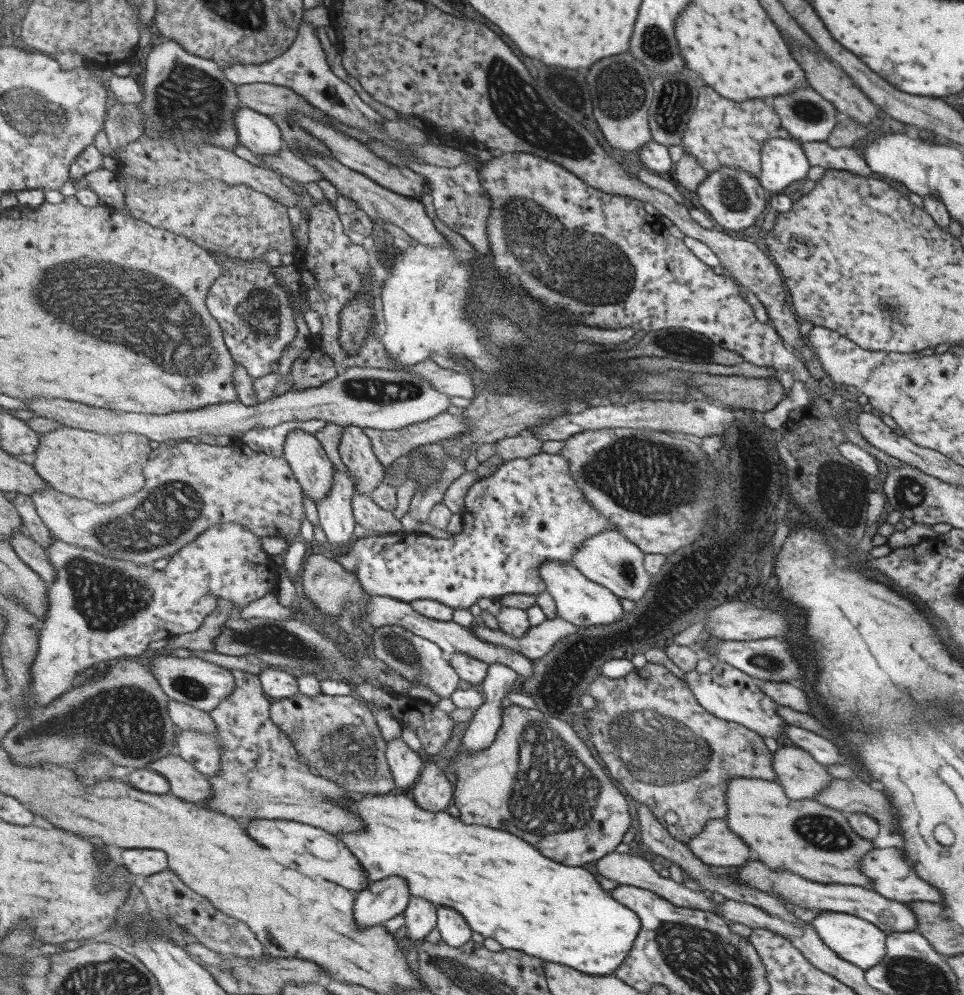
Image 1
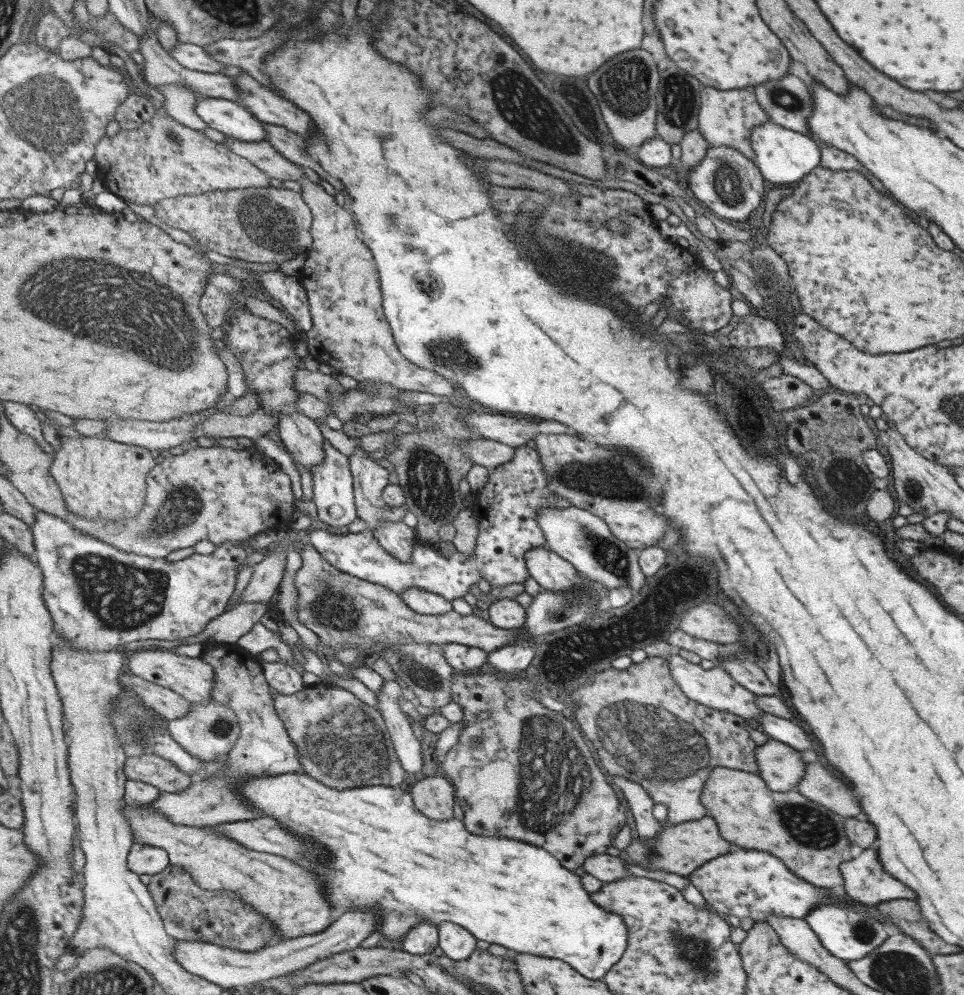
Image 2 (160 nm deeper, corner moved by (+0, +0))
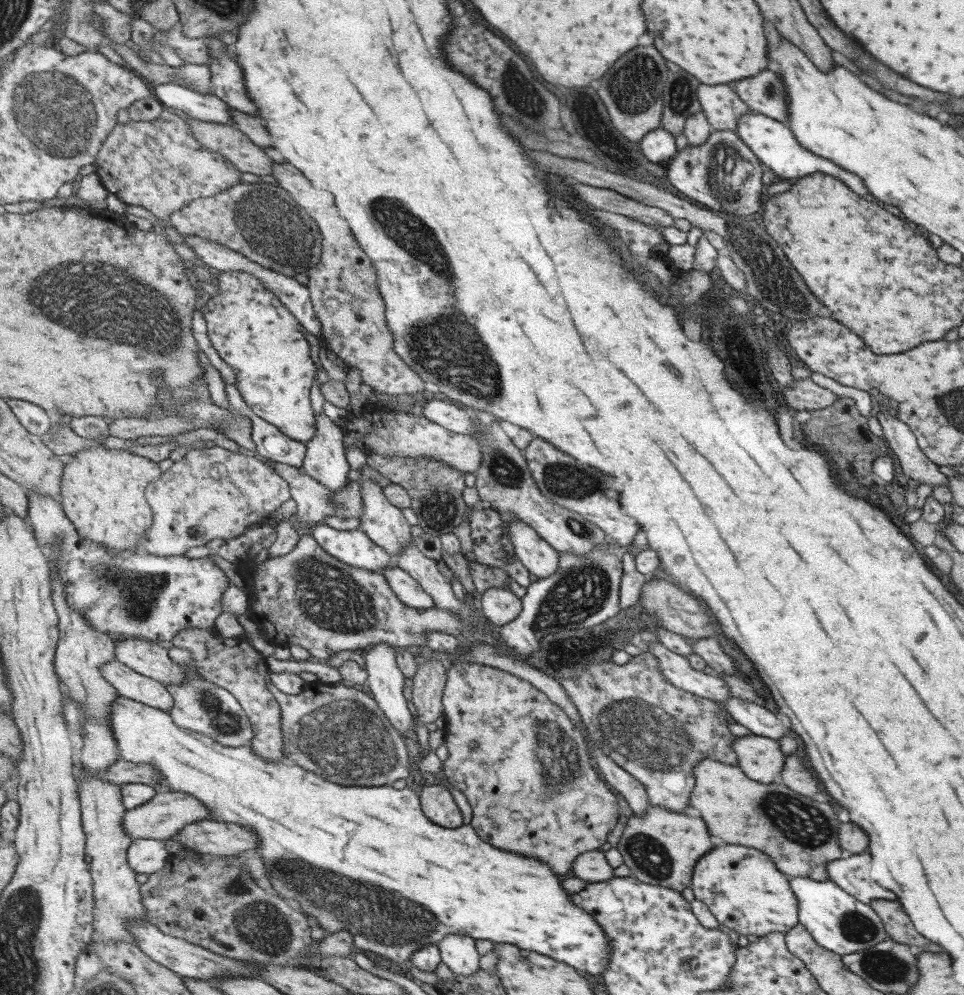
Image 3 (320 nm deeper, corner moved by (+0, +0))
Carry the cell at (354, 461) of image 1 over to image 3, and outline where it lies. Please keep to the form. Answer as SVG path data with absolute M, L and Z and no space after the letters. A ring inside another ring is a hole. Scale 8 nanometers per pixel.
M361 479L361 482L364 504L360 528L397 560L399 553L413 543L411 524L403 516L403 510L393 505L377 482L370 479Z

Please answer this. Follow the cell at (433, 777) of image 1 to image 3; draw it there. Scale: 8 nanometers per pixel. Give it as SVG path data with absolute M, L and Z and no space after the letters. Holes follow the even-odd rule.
M437 781L434 785L423 788L421 802L425 814L434 823L439 826L457 828L464 825L463 814L448 789L446 784Z

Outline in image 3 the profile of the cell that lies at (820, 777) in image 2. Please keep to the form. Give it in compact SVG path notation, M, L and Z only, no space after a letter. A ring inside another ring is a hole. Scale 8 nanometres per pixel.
M784 755L784 764L779 774L779 782L787 789L813 799L817 794L817 780L813 774L803 766L801 759L793 755Z

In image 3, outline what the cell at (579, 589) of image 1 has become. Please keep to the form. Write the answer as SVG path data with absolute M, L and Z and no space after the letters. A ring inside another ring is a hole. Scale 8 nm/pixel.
M524 521L512 524L513 545L517 557L537 578L551 578L560 570L560 553Z

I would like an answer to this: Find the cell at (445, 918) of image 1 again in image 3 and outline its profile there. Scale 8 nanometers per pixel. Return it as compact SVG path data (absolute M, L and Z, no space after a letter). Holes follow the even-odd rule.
M465 934L446 936L438 945L442 962L457 974L471 976L481 968L481 954L477 950L477 939Z

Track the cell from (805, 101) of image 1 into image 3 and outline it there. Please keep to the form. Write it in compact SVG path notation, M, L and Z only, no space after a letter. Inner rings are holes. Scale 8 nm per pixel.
M773 68L763 70L752 77L733 81L729 86L749 111L786 123L787 95L779 75Z

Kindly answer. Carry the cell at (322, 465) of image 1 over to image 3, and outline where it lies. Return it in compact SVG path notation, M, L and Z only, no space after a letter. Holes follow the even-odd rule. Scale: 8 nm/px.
M218 271L216 283L220 291L215 296L206 296L208 301L201 308L213 346L236 370L236 385L254 413L279 427L287 436L307 444L317 434L317 414L311 400L317 366L311 358L311 344L305 338L306 328L260 278L243 271Z

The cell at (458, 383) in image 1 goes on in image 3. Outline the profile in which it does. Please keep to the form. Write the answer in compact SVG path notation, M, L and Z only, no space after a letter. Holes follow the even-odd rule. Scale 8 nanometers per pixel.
M275 164L273 171L278 184L316 219L324 236L322 257L319 264L308 271L307 286L314 311L324 326L328 347L352 369L357 368L362 387L366 389L371 387L375 391L396 396L433 394L420 374L397 354L395 335L388 327L376 266L373 266L372 258L361 248L350 222L340 213L336 198L328 190L313 186L293 164Z

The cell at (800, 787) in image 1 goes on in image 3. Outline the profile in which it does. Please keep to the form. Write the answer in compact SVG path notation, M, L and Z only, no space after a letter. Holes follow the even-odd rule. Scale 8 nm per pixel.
M751 733L735 737L732 742L736 765L745 776L760 784L779 782L779 774L784 764L784 754L772 738Z

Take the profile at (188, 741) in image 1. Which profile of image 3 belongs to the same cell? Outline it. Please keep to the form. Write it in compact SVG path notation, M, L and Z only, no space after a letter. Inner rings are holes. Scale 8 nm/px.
M172 647L169 655L175 662L180 662L182 666L186 666L192 672L192 677L189 677L188 681L182 682L180 685L166 686L174 696L174 705L170 708L174 721L181 728L213 737L223 746L241 747L251 744L255 738L256 729L238 698L230 690L205 678L189 650Z

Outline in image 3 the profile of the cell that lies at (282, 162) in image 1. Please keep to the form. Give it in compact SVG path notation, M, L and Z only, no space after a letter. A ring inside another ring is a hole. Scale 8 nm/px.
M193 117L188 118L192 135L209 150L214 150L222 154L225 159L229 159L241 173L252 173L253 175L271 175L275 174L273 166L275 163L267 154L265 154L264 147L253 142L243 131L239 130L233 125L205 122Z

